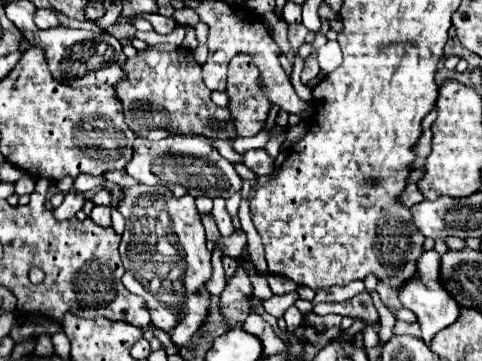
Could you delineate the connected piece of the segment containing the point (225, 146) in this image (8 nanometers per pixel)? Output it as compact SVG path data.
M212 139L211 141L214 148L216 148L224 158L226 158L230 162L242 163L242 155L237 153L232 148L232 143L230 141L220 139Z

